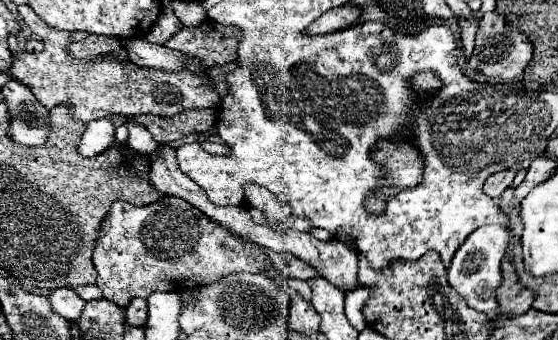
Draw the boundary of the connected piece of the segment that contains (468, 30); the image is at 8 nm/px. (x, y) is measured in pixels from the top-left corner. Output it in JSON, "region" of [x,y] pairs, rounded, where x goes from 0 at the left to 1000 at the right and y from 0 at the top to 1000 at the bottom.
{"region":[[[823,56],[823,85],[826,85],[830,156],[833,156],[833,168],[841,168],[841,162],[848,156],[848,121],[851,121],[851,91],[855,91],[855,56],[848,56],[848,62]]]}

